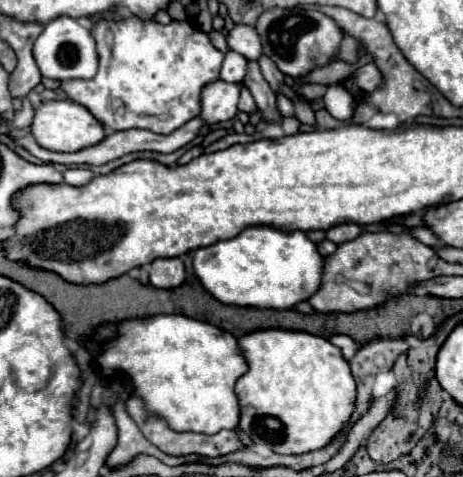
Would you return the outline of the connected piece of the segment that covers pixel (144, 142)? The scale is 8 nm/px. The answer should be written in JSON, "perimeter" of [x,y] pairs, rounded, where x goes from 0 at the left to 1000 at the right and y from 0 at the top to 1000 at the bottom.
{"perimeter":[[[419,247],[419,252],[402,256],[397,264],[389,264],[384,273],[376,273],[371,281],[359,281],[359,285],[350,285],[350,281],[333,281],[333,277],[324,277],[324,273],[268,273],[268,277],[238,277],[220,298],[212,298],[212,302],[203,302],[203,306],[190,306],[190,310],[177,310],[177,314],[168,314],[168,319],[151,319],[151,323],[138,323],[138,319],[112,319],[112,314],[99,314],[99,310],[91,310],[91,306],[82,306],[78,294],[73,294],[73,285],[69,285],[65,277],[60,277],[56,285],[48,285],[48,289],[35,289],[35,298],[39,298],[48,310],[56,310],[60,319],[69,319],[78,331],[99,335],[99,340],[112,340],[112,344],[143,344],[143,348],[207,344],[207,348],[220,348],[220,344],[229,344],[229,340],[238,340],[238,335],[251,335],[251,331],[259,331],[259,327],[272,327],[272,323],[281,323],[281,319],[307,319],[307,314],[333,314],[333,319],[354,319],[354,323],[376,319],[376,314],[402,306],[406,298],[415,298],[419,285],[428,281],[428,273],[432,273],[436,264],[441,264],[441,256],[436,256],[432,247]]]}

